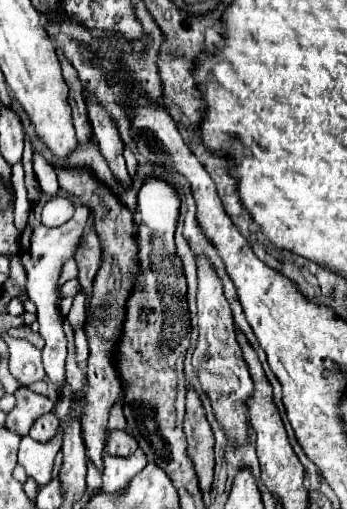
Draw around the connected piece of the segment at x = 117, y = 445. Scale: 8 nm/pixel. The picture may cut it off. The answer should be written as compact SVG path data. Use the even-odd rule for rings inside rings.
M114 430L108 438L108 454L110 456L130 456L138 448L138 442L124 430Z

